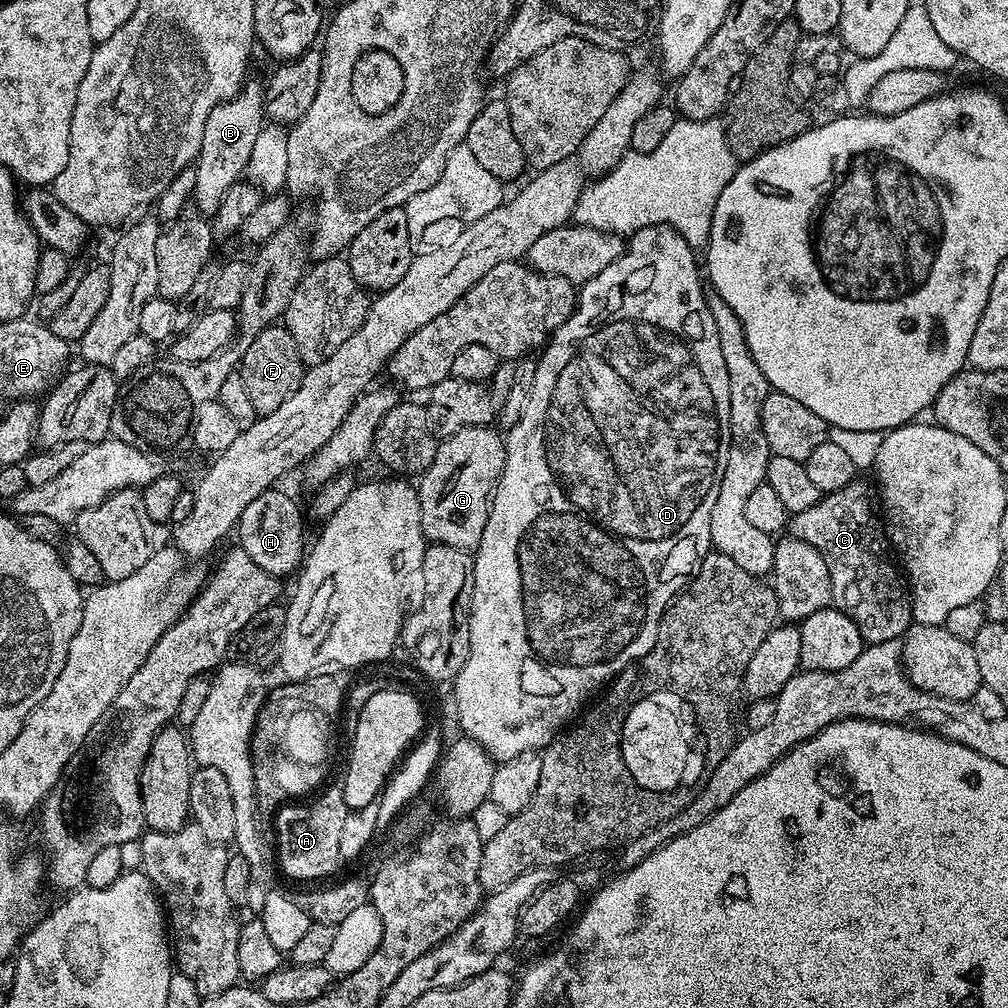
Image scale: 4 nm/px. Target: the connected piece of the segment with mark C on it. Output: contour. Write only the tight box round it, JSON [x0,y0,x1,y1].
[786,480,890,584]

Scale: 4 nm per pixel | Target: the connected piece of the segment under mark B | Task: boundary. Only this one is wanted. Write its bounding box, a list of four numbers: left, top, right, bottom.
[191,83,266,218]

